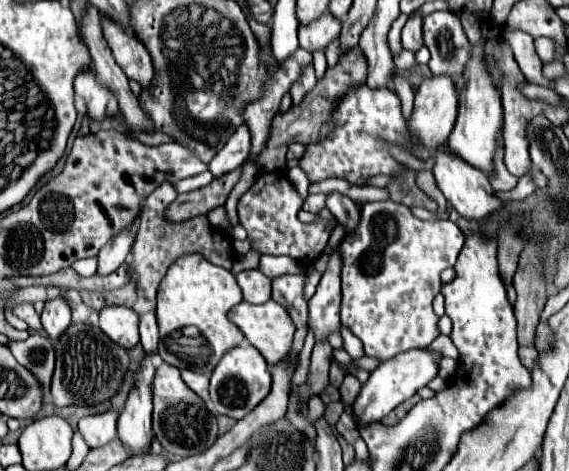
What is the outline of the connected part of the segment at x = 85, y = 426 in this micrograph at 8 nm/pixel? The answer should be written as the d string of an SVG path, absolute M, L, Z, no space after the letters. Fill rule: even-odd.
M116 411L84 417L78 423L78 431L90 449L98 449L116 439L116 419Z

